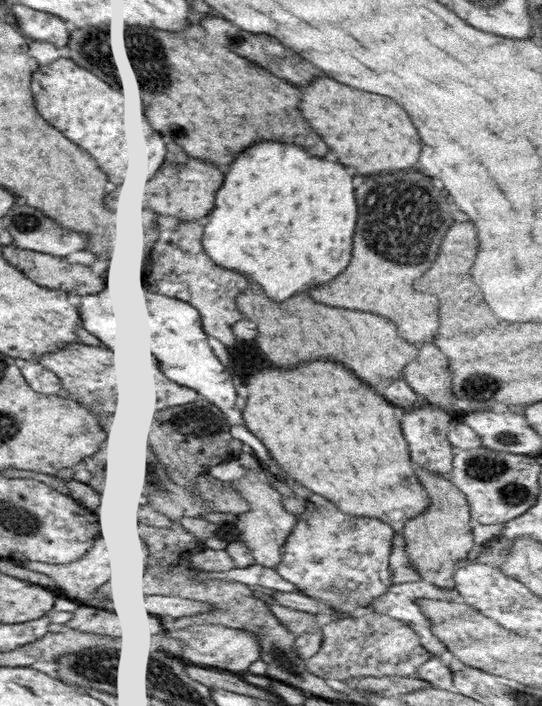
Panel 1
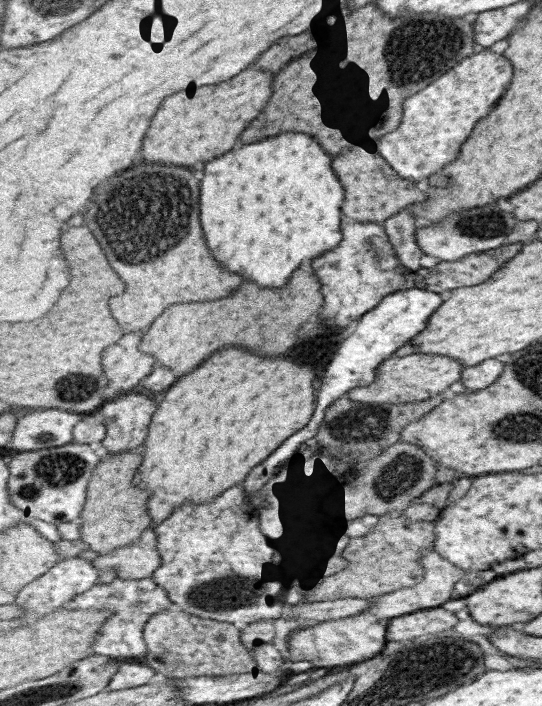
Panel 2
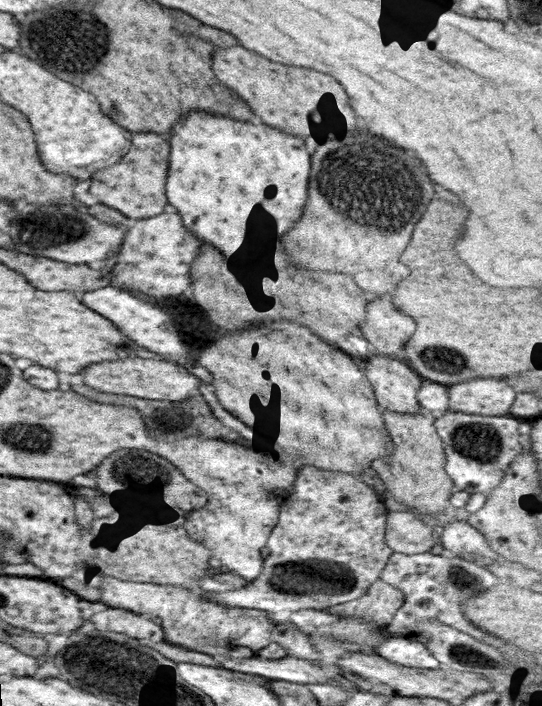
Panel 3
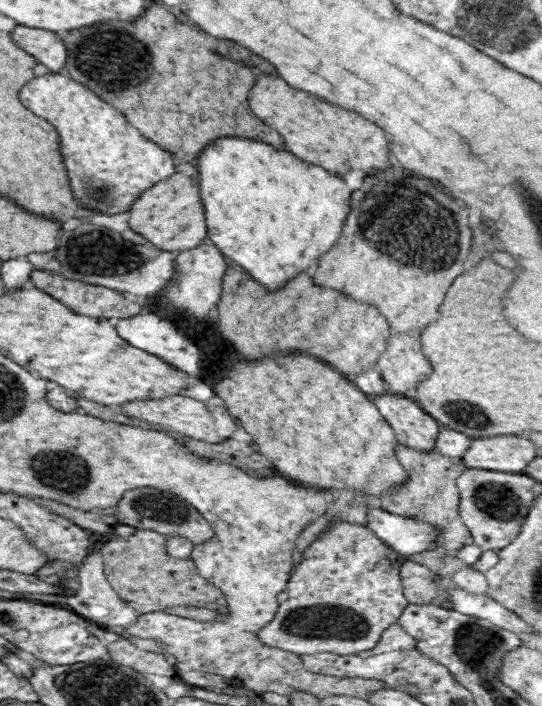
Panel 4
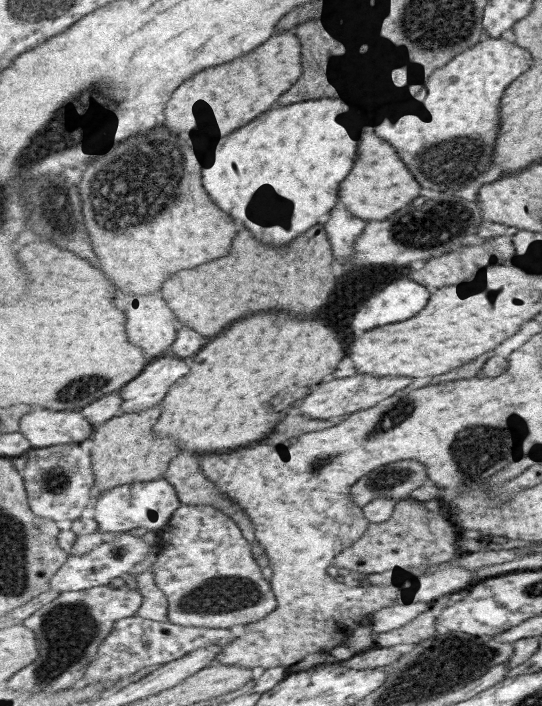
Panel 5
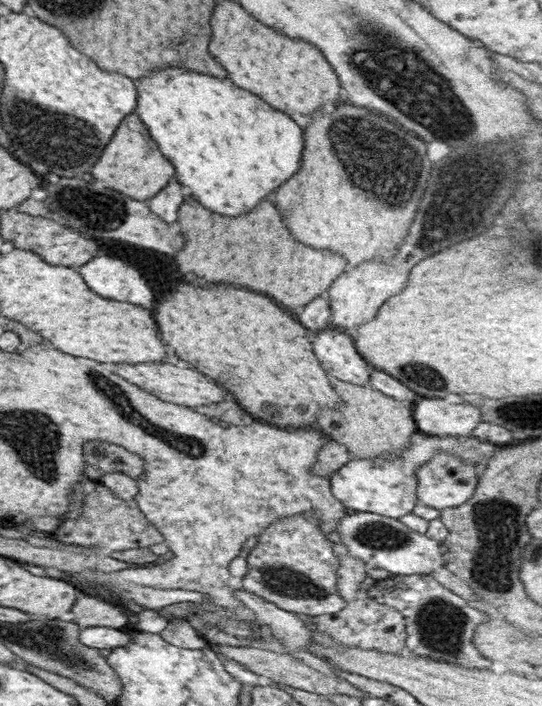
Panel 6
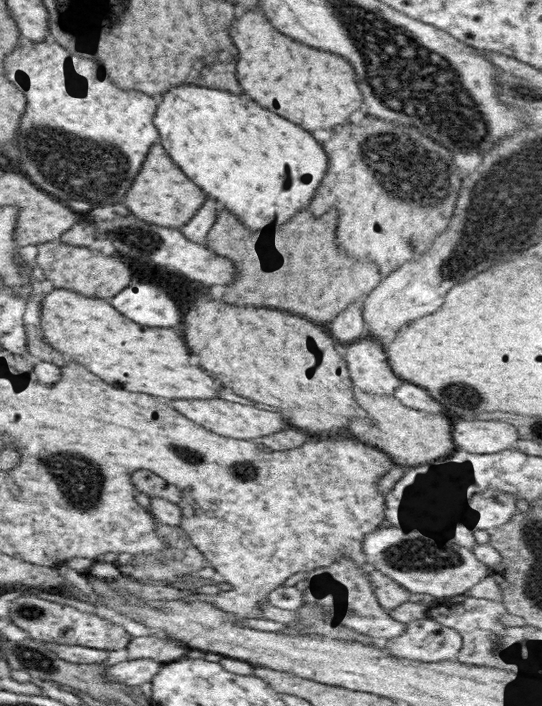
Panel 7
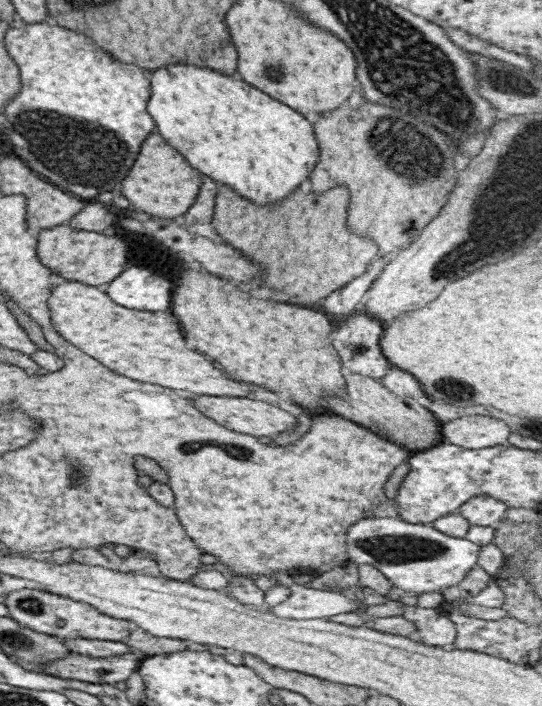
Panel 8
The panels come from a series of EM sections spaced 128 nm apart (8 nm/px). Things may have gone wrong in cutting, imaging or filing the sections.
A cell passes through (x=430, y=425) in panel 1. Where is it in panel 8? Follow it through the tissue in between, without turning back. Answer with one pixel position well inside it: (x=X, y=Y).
(x=356, y=339)

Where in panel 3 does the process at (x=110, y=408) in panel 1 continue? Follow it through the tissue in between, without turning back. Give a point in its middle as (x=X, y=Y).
(x=158, y=380)

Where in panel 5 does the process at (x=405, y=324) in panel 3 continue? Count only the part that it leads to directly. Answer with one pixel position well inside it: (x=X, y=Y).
(x=150, y=324)

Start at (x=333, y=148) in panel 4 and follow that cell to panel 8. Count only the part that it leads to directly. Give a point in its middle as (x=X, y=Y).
(x=278, y=53)

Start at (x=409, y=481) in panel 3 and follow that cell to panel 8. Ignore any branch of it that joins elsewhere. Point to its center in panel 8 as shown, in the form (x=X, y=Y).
(x=367, y=403)

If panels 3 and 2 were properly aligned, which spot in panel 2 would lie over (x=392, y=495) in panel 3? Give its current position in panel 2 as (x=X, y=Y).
(x=143, y=518)

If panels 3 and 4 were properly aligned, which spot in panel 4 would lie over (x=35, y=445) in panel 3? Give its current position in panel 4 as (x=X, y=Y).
(x=55, y=471)

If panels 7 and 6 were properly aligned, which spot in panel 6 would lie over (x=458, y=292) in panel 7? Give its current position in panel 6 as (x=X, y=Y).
(x=423, y=273)

